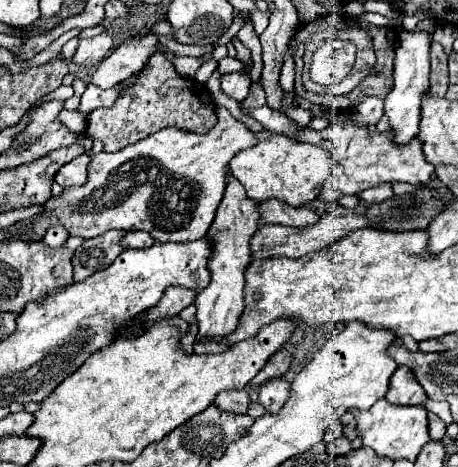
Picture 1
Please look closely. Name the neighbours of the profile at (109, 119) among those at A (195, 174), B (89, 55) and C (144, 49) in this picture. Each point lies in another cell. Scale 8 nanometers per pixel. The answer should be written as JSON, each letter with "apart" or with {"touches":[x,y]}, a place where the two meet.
{"A":{"touches":[164,128]},"B":"apart","C":{"touches":[145,63]}}

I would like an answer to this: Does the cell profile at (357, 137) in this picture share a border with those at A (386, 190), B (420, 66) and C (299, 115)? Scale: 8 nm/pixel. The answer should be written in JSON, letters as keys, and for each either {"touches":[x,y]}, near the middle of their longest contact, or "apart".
{"A":{"touches":[373,186]},"B":{"touches":[395,143]},"C":{"touches":[294,120]}}

